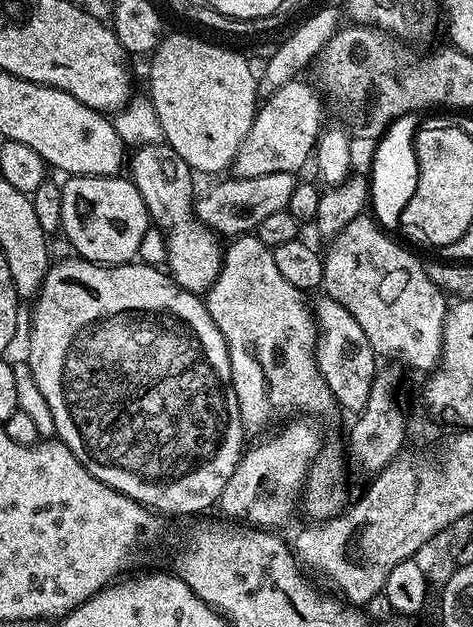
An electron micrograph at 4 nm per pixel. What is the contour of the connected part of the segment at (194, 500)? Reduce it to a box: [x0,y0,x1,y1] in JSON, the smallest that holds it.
[27,257,247,516]

